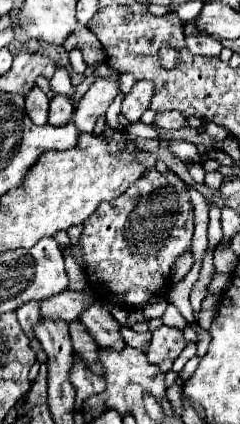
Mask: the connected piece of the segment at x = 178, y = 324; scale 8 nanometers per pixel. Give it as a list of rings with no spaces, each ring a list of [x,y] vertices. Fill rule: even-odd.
[[[168,301],[168,307],[166,307],[166,311],[164,311],[164,315],[162,315],[162,321],[164,321],[164,325],[168,325],[168,327],[176,327],[176,329],[186,329],[188,327],[188,321],[180,315],[180,311]]]

